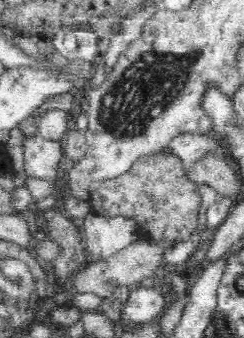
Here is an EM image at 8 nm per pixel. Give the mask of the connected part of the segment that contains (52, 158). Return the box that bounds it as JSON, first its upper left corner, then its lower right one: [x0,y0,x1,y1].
[23,135,65,180]

